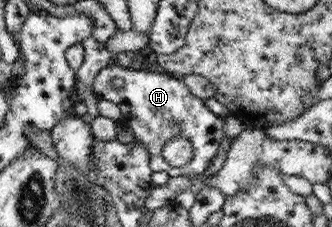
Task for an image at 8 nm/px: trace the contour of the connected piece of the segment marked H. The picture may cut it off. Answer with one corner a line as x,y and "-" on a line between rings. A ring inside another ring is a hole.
114,60
109,66
104,67
99,75
96,75
93,88
98,98
112,101
120,107
123,117
118,120
118,123
130,128
130,131
134,133
134,140
140,141
148,149
150,169
153,172
165,171
167,178
186,176
193,179
195,175
204,173
212,165
224,135
226,121
208,109
204,100
194,96
181,77
165,74
152,65
120,67
-
114,77
124,79
127,85
126,91
116,92
110,87
110,81
-
185,125
190,132
189,140
193,145
194,156
186,166
174,167
164,159
164,142
172,138
174,133
180,133
185,129

